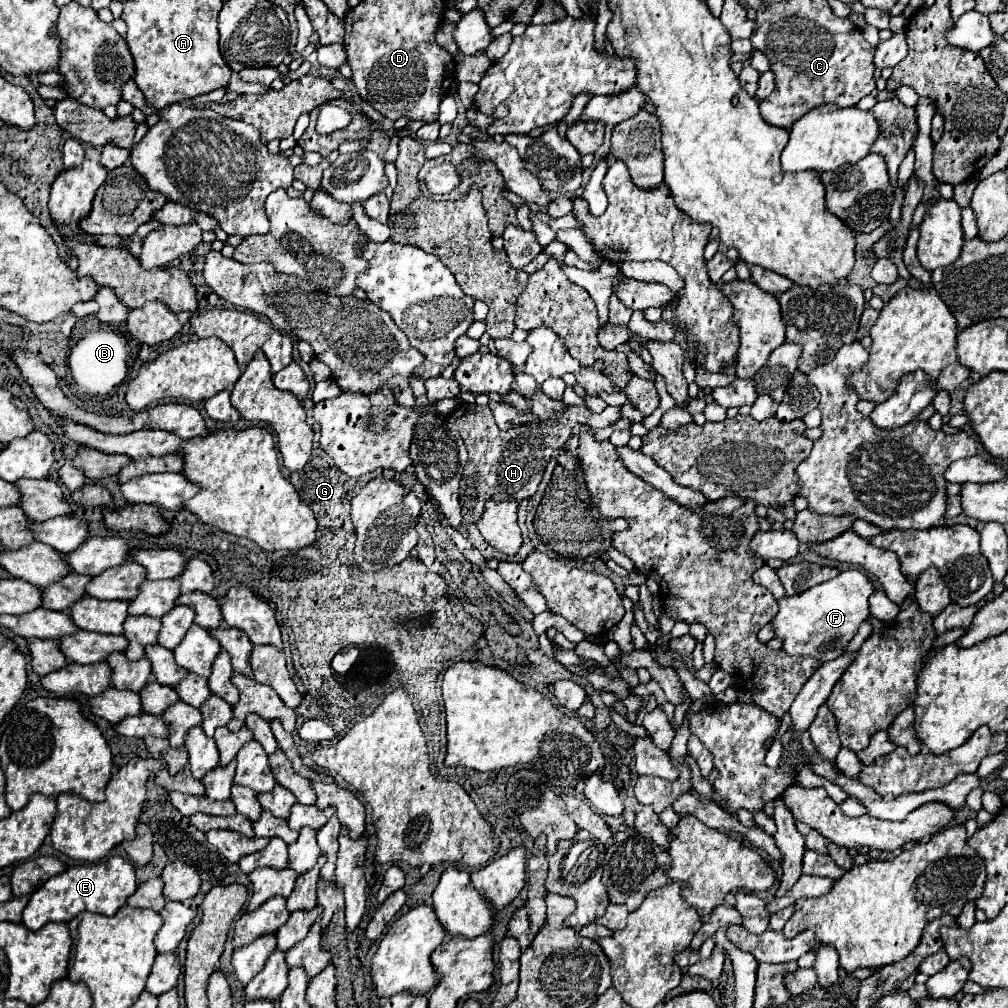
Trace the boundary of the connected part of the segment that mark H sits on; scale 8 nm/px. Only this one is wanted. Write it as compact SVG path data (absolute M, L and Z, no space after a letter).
M460 403L448 415L446 425L460 433L468 449L468 463L466 463L466 469L462 471L462 485L460 485L460 505L462 505L464 523L476 523L488 499L522 501L526 497L532 497L542 481L546 465L552 459L552 453L564 447L576 423L590 423L594 427L606 427L618 419L620 419L618 407L608 407L604 413L594 417L594 413L588 407L572 405L560 419L552 423L538 421L538 423L524 425L518 429L500 431L488 407Z

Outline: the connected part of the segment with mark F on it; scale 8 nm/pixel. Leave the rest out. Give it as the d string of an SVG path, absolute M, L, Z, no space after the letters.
M848 569L836 575L832 581L814 585L796 597L784 595L778 601L780 611L770 625L774 627L776 637L782 639L782 649L788 655L808 655L820 663L832 661L844 653L848 641L858 633L860 623L870 615L868 597L872 591L874 585L864 573Z

